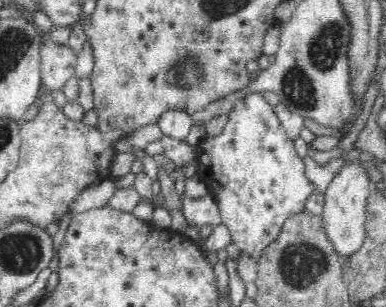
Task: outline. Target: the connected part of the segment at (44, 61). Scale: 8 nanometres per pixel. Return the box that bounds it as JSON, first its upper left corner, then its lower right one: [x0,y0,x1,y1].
[40,39,76,94]

